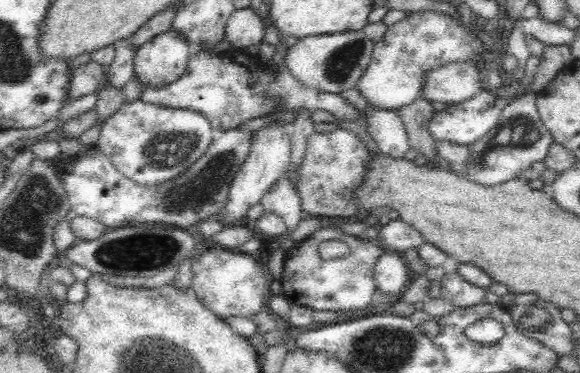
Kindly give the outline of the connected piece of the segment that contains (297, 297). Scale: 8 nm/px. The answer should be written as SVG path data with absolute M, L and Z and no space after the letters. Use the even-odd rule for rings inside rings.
M335 229L318 230L310 238L296 242L285 251L284 267L279 279L283 286L282 293L292 304L312 308L316 314L363 308L377 295L371 268L382 251L383 246L363 236L346 236ZM330 240L345 242L351 250L350 254L346 258L322 259L318 248L322 242Z

